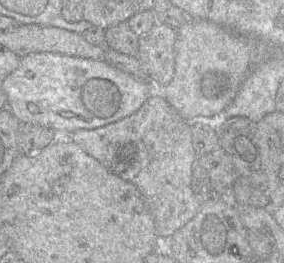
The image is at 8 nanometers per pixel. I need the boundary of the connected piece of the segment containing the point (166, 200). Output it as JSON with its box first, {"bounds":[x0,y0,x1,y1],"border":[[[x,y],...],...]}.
{"bounds":[72,91,201,240],"border":[[[153,91],[133,114],[96,129],[78,129],[72,133],[72,139],[110,172],[138,188],[153,218],[159,239],[168,240],[174,232],[190,221],[201,207],[191,188],[192,169],[198,158],[192,144],[191,128],[190,123],[179,115],[160,91]]]}

